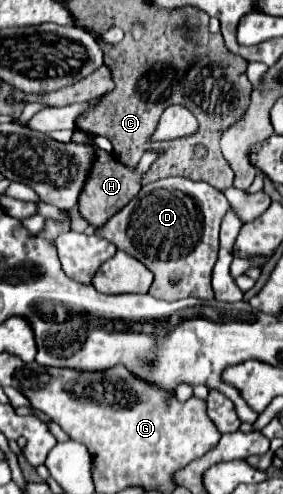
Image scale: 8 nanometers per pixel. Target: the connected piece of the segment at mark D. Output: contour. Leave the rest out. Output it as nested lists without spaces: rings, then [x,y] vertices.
[[[161,178],[141,188],[141,192],[119,212],[115,212],[95,234],[113,242],[119,250],[135,256],[153,274],[151,294],[159,300],[181,300],[187,296],[213,298],[211,272],[219,250],[219,224],[229,202],[223,192],[205,182],[187,178]]]

